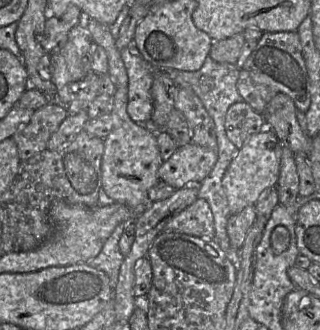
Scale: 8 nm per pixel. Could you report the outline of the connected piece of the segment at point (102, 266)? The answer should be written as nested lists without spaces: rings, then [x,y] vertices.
[[[120,223],[105,241],[100,253],[86,264],[103,271],[109,278],[110,285],[116,288],[118,275],[124,257],[120,252],[119,240],[127,223]]]

